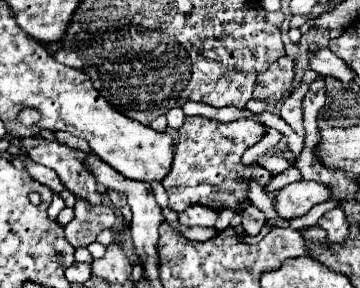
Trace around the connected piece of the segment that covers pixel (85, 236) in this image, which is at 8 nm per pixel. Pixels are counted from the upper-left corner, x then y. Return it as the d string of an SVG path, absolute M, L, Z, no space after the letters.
M77 198L75 218L65 226L65 238L73 248L83 248L95 242L97 234L105 228L113 228L119 216L107 206L91 206Z

